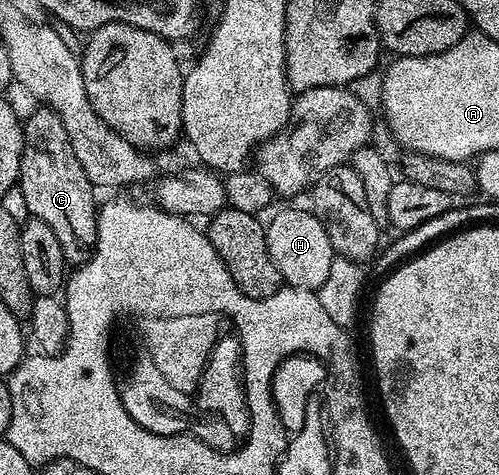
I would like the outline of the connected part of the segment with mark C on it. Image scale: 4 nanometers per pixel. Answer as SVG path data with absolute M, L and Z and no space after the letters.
M39 108L23 122L23 155L19 169L17 189L25 196L25 204L30 217L41 220L53 228L57 236L57 244L61 244L61 252L72 267L82 266L95 251L97 240L97 201L96 187L91 185L89 176L85 176L85 168L81 168L81 160L77 160L73 152L73 144L69 140L69 132L65 132L65 124L61 124L61 116L55 110Z

